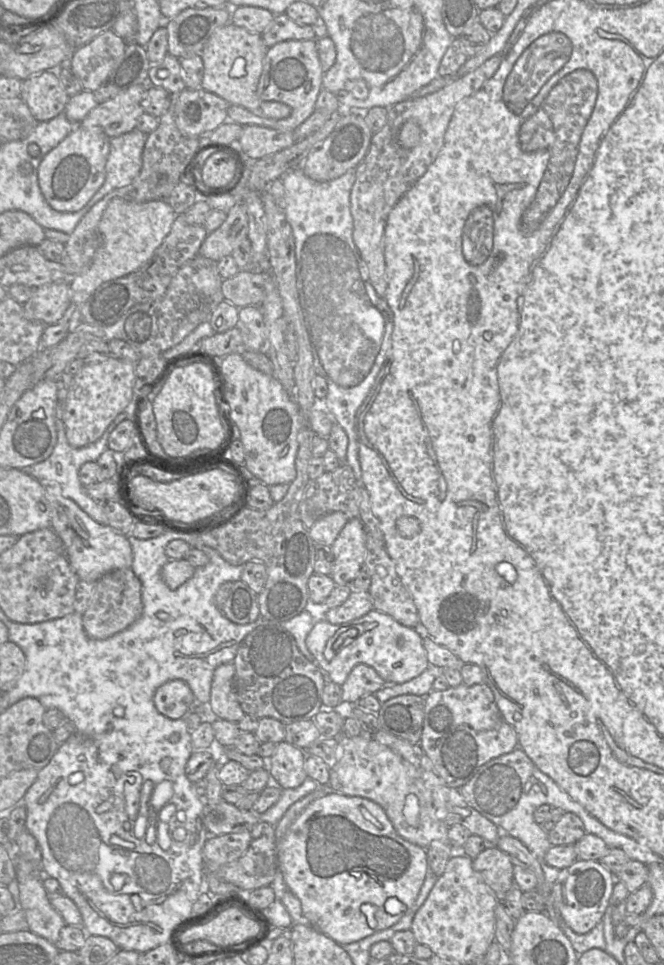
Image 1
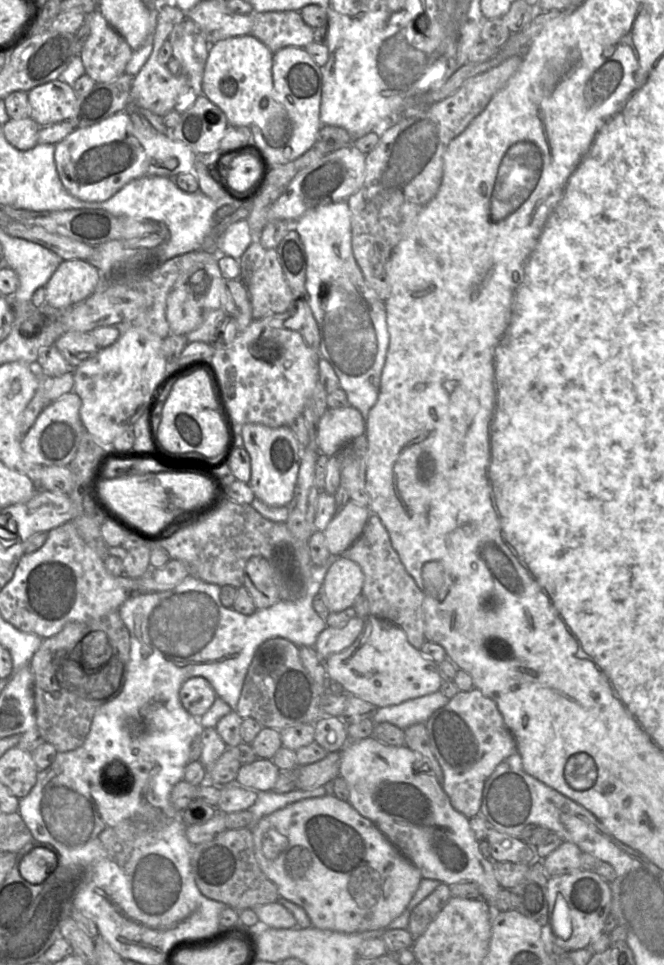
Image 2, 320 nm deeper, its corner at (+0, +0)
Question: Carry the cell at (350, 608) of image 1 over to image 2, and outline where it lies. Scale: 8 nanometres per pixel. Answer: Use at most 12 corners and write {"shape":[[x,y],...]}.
{"shape":[[355,616],[345,626],[327,626],[315,650],[325,661],[351,646],[365,618]]}

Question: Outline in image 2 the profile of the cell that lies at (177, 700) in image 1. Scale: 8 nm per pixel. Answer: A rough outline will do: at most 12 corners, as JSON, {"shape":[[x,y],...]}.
{"shape":[[200,676],[186,680],[179,691],[183,707],[196,718],[216,697]]}

